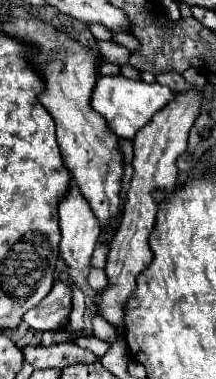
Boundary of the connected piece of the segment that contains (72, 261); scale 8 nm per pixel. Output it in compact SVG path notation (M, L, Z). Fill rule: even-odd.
M77 185L59 203L61 227L61 259L73 271L83 271L91 265L91 255L99 239L99 221L89 203L79 193Z

